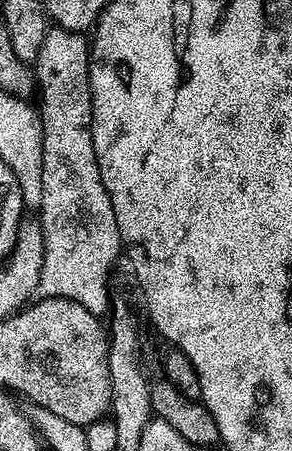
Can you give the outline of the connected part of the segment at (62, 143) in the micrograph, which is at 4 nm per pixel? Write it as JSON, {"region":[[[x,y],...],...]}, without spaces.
{"region":[[[53,27],[48,30],[39,47],[35,60],[35,93],[41,96],[39,112],[43,127],[43,175],[41,176],[41,199],[39,220],[43,227],[43,271],[39,275],[36,296],[58,297],[79,303],[87,311],[98,315],[110,308],[111,296],[106,286],[113,264],[123,253],[119,235],[119,223],[115,223],[115,211],[103,187],[99,175],[99,163],[95,159],[93,142],[93,100],[89,86],[89,50],[91,41],[84,32]]]}

